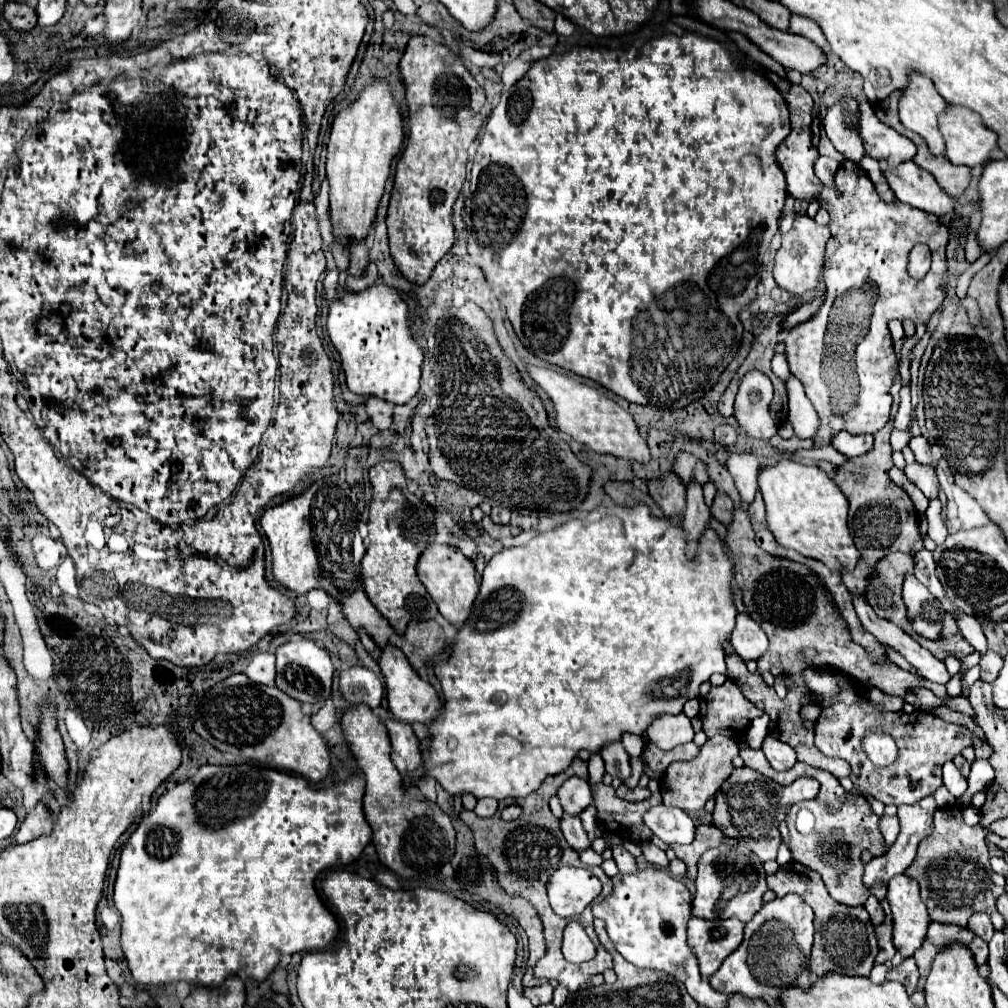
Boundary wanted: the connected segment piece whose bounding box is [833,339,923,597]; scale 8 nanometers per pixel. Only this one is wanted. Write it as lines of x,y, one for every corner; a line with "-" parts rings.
903,339
893,343
895,357
897,357
897,377
895,377
893,385
889,389
889,393
893,397
889,423
881,431
875,433
873,451
869,451
861,457
853,457
845,465
841,465
835,473
835,477
833,477
833,481
839,485
839,489
849,499
849,505
851,505
851,509
849,509
849,529
851,529
855,547
861,553
861,561
857,563
855,571
851,571
851,573
843,571
843,583
849,589
849,593
859,595
859,597
863,597
863,589
867,589
867,577
871,577
871,569
875,569
875,561
887,557
887,553
893,553
893,551
903,551
903,553
915,555
917,553
915,545
923,545
923,539
919,535
919,513
913,507
913,501
909,499
909,495
901,487
897,487
889,479
889,469
893,467
893,459
891,459
893,449
889,445
889,435
891,435
891,429
893,429
893,419
895,419
897,409
899,409
901,347
903,347

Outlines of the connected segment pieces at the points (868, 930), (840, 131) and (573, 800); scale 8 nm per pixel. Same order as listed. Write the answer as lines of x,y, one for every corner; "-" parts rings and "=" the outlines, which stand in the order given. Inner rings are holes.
789,861
785,865
779,865
777,873
767,875
769,889
783,897
789,891
797,893
807,905
815,911
815,943
813,953
809,959
809,969
817,977
823,977
825,973
843,973
843,975
863,975
867,977
873,961
879,953
877,939
875,939
875,927
869,919
869,913
865,907
847,907
843,903
837,903
825,889
825,883
821,881
821,875
813,869
807,869
805,865
797,861
=
843,97
835,107
827,111
823,117
823,127
827,131
827,137
835,145
835,149
849,161
859,163
863,157
863,141
859,141
859,135
843,123
843,113
857,111
857,101
853,97
=
571,777
567,783
563,783
557,791
557,797
559,797
563,811
573,817
585,811
593,803
593,795
591,795
587,781
579,777

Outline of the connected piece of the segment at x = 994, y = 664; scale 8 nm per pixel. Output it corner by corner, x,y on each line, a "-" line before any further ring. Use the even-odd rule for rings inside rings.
987,651
983,657
981,657
981,679
983,681
995,681
995,677
999,675
999,669
1003,667
1003,659
993,653
993,651

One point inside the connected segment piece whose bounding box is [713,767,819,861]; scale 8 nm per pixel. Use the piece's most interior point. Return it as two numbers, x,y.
749,808

